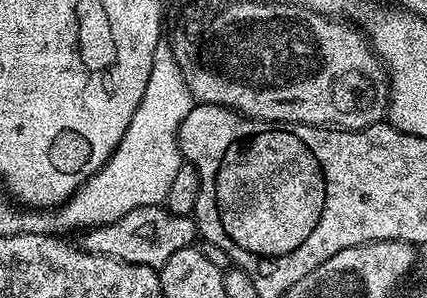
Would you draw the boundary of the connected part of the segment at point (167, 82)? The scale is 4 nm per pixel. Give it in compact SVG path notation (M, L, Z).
M169 45L158 47L151 65L151 77L147 77L147 89L143 91L143 101L139 101L139 109L135 109L135 117L131 117L131 125L127 125L121 143L97 174L50 214L53 216L49 219L48 230L69 233L65 231L73 231L76 227L104 227L106 223L119 221L119 217L131 213L131 209L164 204L171 181L175 181L175 173L179 173L183 162L177 134L183 117L187 117L194 102L174 48Z

